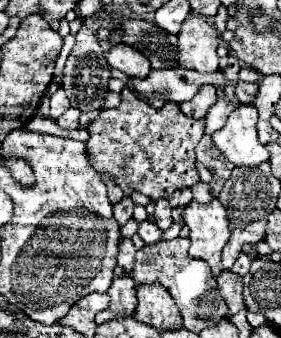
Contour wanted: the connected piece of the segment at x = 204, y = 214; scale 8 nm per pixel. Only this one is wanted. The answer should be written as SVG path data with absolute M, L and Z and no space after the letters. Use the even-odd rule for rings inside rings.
M217 198L209 204L191 200L191 204L185 206L183 220L191 230L189 256L205 260L211 266L213 276L219 276L223 270L221 250L229 240L229 222L223 204Z

